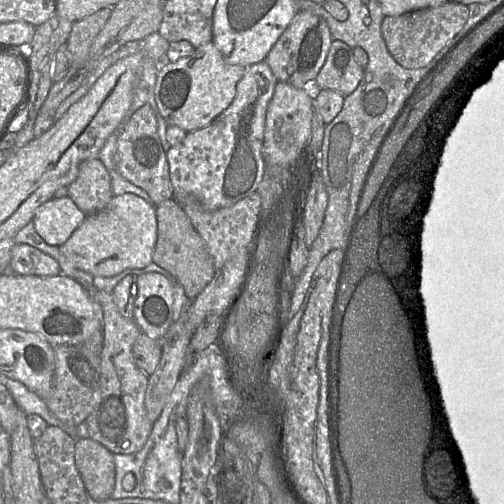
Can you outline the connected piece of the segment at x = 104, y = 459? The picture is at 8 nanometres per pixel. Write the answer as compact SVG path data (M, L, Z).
M77 437L75 464L90 498L105 501L115 486L113 454L89 437Z

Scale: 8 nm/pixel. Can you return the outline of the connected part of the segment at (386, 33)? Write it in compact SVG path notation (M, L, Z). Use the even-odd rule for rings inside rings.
M447 2L399 16L385 16L381 24L381 33L390 54L399 65L406 69L423 68L459 33L468 15L467 5Z

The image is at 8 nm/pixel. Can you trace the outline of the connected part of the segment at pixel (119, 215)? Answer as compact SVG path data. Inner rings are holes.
M125 193L114 196L103 210L87 215L59 249L76 268L93 277L112 277L126 269L145 268L152 263L156 241L156 205Z

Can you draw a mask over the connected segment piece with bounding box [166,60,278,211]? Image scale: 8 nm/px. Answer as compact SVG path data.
M265 60L246 67L229 107L209 125L188 132L181 143L169 148L166 154L174 195L192 194L205 209L214 211L257 191L266 168L262 155L266 113L277 82Z

